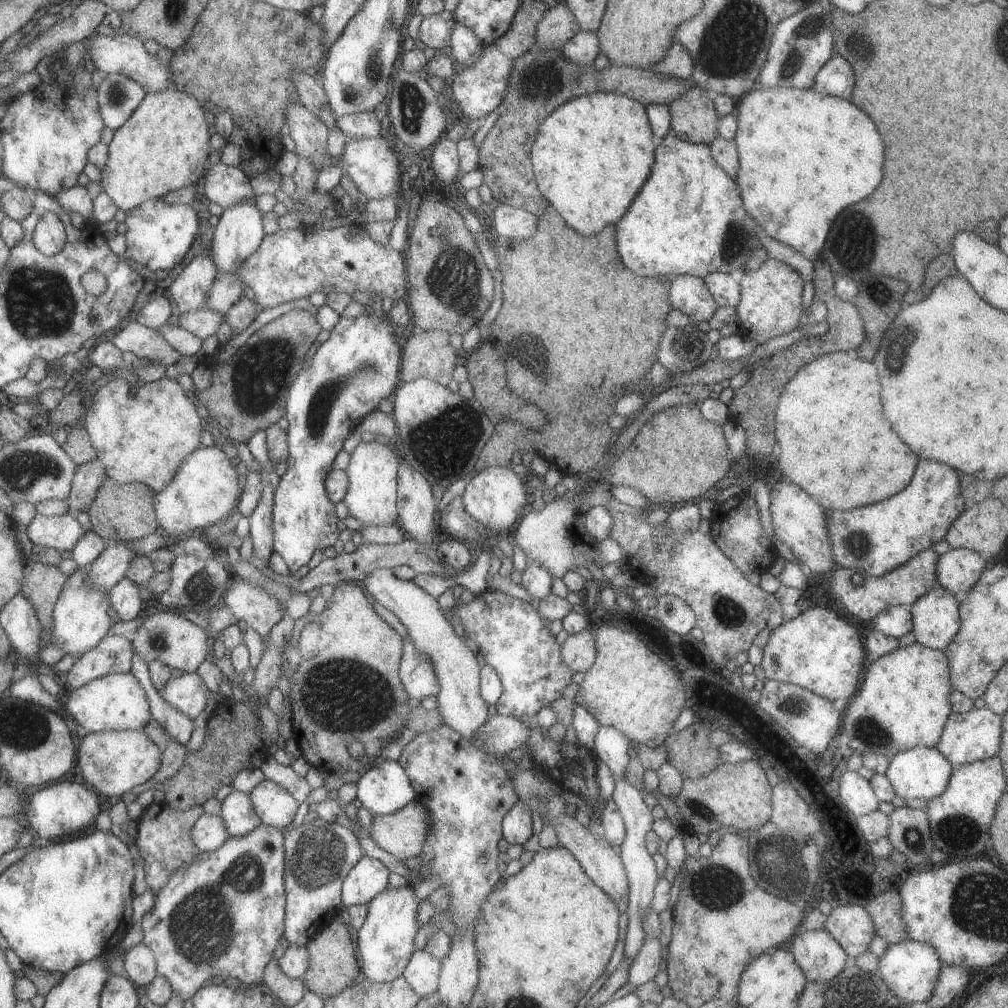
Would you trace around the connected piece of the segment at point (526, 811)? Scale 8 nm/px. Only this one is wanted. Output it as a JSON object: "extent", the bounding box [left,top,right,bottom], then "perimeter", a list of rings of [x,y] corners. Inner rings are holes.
{"extent":[502,801,532,844],"perimeter":[[[517,801],[502,818],[502,838],[508,844],[520,844],[531,834],[531,812],[532,810],[521,801]]]}

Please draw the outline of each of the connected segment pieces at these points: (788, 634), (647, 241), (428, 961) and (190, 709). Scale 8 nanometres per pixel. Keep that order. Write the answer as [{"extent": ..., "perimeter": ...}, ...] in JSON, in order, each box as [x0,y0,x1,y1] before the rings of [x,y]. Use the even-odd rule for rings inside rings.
[{"extent":[760,608,865,700],"perimeter":[[[803,608],[795,618],[783,621],[775,627],[768,637],[768,641],[762,648],[762,661],[760,666],[763,669],[765,679],[771,679],[782,683],[791,683],[819,696],[833,700],[851,699],[858,690],[865,667],[865,651],[857,630],[839,618],[835,612],[825,608]]]},{"extent":[615,132,761,280],"perimeter":[[[673,132],[656,141],[649,176],[615,226],[617,254],[637,276],[671,280],[677,275],[691,275],[704,279],[711,273],[725,273],[738,277],[747,268],[756,267],[751,254],[761,247],[761,228],[743,208],[736,180],[727,176],[713,160],[709,145],[681,140]]]},{"extent":[402,949,440,997],"perimeter":[[[417,949],[405,965],[402,975],[420,997],[427,997],[437,990],[440,964],[440,959],[427,949]]]},{"extent":[158,672,208,719],"perimeter":[[[195,672],[170,678],[158,693],[168,705],[174,706],[174,709],[190,719],[202,715],[208,701],[208,689]]]}]

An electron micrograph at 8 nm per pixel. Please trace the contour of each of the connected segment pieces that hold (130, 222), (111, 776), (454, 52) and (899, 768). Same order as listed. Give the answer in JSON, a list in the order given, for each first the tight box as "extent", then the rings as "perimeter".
[{"extent":[123,198,199,271],"perimeter":[[[162,198],[144,200],[125,212],[124,218],[126,247],[123,256],[152,271],[170,270],[177,266],[199,235],[195,205],[166,203]]]},{"extent":[76,729,160,798],"perimeter":[[[143,729],[88,733],[76,749],[76,760],[84,782],[100,798],[117,796],[143,784],[158,772],[160,750]]]},{"extent":[445,22,482,66],"perimeter":[[[455,22],[445,52],[457,66],[469,65],[474,57],[481,56],[482,48],[482,42],[471,29]]]},{"extent":[884,747,953,801],"perimeter":[[[913,747],[894,754],[884,774],[889,779],[896,796],[903,801],[908,798],[919,798],[919,800],[923,798],[928,801],[945,792],[952,772],[953,766],[935,747]]]}]

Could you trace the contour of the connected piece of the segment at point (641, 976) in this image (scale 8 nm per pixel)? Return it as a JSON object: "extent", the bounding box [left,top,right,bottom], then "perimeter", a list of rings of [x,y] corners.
{"extent":[627,936,664,988],"perimeter":[[[646,936],[643,946],[628,966],[627,983],[631,988],[645,984],[659,972],[664,964],[659,941],[656,938]]]}

